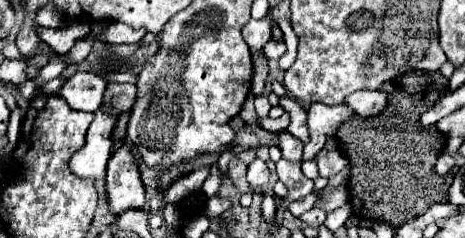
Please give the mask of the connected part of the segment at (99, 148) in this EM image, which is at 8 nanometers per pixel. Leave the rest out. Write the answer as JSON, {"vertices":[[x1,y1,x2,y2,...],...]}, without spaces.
{"vertices":[[96,111,96,119,92,121,86,143,80,151,76,151,70,159,70,171,82,179,98,181,98,177,106,175,106,165,112,155,110,135,116,119,104,117,102,111]]}

